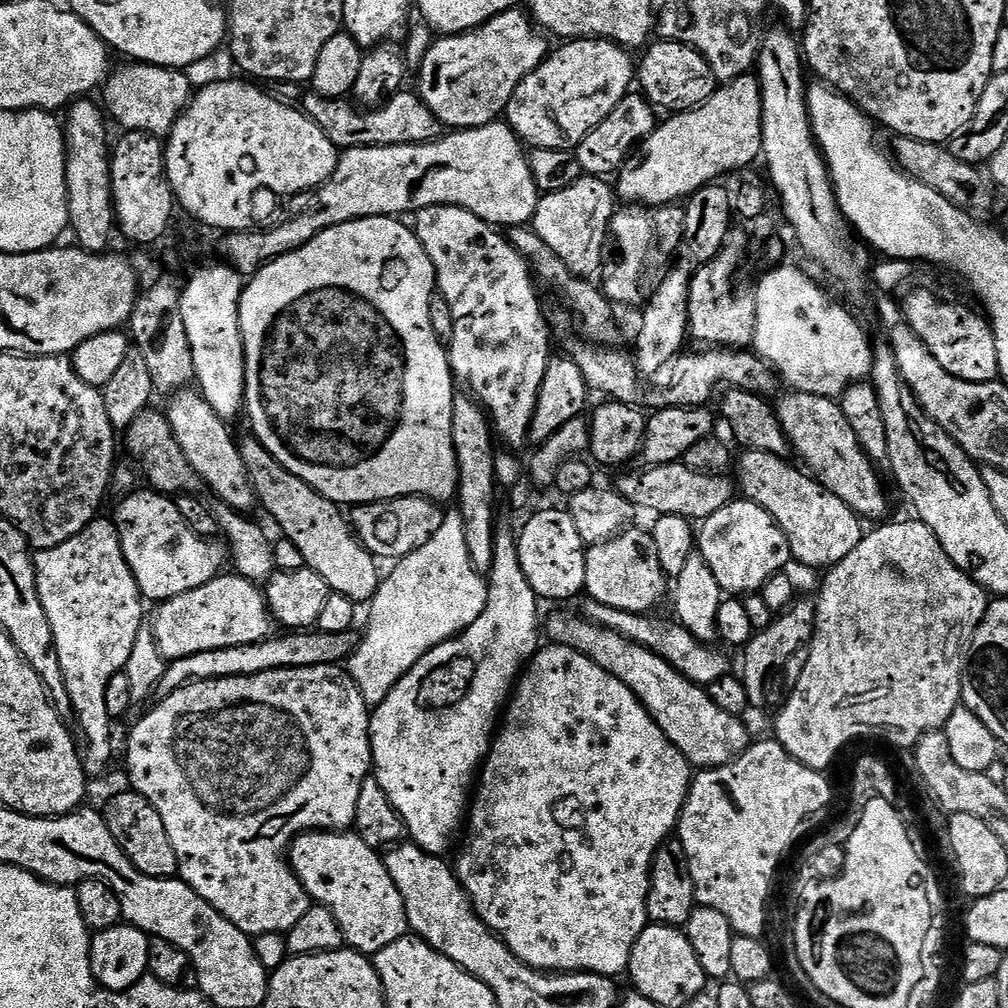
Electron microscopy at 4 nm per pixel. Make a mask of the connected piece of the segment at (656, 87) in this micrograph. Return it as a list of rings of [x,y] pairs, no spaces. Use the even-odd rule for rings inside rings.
[[[660,40],[653,43],[644,54],[638,60],[638,88],[640,84],[639,91],[657,109],[665,108],[668,114],[689,112],[691,108],[706,103],[715,94],[718,87],[716,75],[714,70],[710,70],[710,62],[706,62],[698,50],[673,40]]]

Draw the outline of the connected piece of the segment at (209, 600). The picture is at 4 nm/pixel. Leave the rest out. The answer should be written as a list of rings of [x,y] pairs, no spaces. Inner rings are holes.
[[[235,574],[215,576],[206,586],[198,586],[186,594],[178,594],[178,598],[170,598],[159,605],[156,617],[150,620],[150,627],[156,646],[165,661],[178,658],[190,658],[190,654],[198,654],[202,650],[226,650],[230,646],[250,646],[254,642],[267,640],[274,632],[272,613],[264,600],[264,593],[253,581]]]

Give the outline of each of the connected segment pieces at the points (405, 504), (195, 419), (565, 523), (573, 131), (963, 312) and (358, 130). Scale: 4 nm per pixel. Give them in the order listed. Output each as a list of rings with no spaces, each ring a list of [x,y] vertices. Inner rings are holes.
[[[400,496],[398,499],[359,504],[351,512],[353,531],[363,542],[364,548],[380,560],[397,560],[424,546],[442,526],[445,513],[439,503],[422,496]]]
[[[180,390],[171,397],[166,407],[166,415],[174,430],[174,438],[178,446],[182,446],[182,454],[190,462],[192,469],[200,475],[201,481],[208,484],[220,495],[219,499],[229,508],[235,508],[241,514],[251,513],[253,504],[257,503],[256,492],[248,481],[248,471],[242,462],[239,443],[232,440],[229,425],[204,401],[196,390]]]
[[[548,508],[545,512],[534,513],[518,532],[516,549],[522,562],[522,574],[526,574],[526,582],[530,582],[541,601],[572,600],[584,592],[586,545],[567,510],[559,512],[556,508]]]
[[[569,40],[559,45],[561,48],[549,51],[548,56],[541,62],[538,67],[530,74],[526,74],[526,78],[518,86],[518,90],[514,90],[514,94],[508,103],[508,111],[506,113],[506,123],[511,128],[512,133],[525,145],[532,148],[553,148],[554,150],[562,150],[563,152],[575,150],[580,145],[582,138],[586,138],[586,134],[590,134],[590,130],[594,130],[594,126],[598,126],[598,122],[602,122],[606,118],[606,114],[610,114],[610,110],[614,110],[614,106],[618,106],[618,102],[622,102],[622,98],[629,95],[631,86],[634,84],[634,56],[627,48],[621,48],[620,45],[613,40]]]
[[[920,288],[917,292],[909,291],[905,298],[904,304],[902,300],[902,319],[905,324],[910,326],[910,330],[914,330],[914,334],[918,334],[918,338],[922,338],[922,342],[926,346],[926,350],[930,350],[930,354],[934,354],[934,358],[938,358],[939,364],[942,366],[942,370],[946,370],[950,374],[954,374],[954,378],[962,378],[966,382],[990,382],[996,380],[1000,375],[1000,363],[998,362],[998,346],[996,345],[996,339],[992,333],[992,326],[988,323],[987,319],[979,311],[971,312],[964,304],[951,304],[948,300],[939,300],[934,293],[928,288]]]
[[[415,91],[395,92],[381,108],[352,112],[351,107],[353,105],[347,99],[328,100],[315,94],[308,94],[304,104],[302,103],[302,111],[320,127],[322,134],[326,134],[326,138],[330,138],[330,142],[338,150],[428,144],[440,139],[446,132],[444,125]]]

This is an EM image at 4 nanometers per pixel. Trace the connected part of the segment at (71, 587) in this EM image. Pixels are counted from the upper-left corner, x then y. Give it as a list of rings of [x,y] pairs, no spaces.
[[[97,518],[82,529],[74,538],[62,542],[53,548],[42,548],[35,553],[36,585],[42,610],[50,622],[52,644],[62,662],[62,674],[66,690],[72,695],[74,720],[80,723],[80,732],[84,735],[82,744],[82,763],[85,777],[100,776],[112,760],[112,724],[114,718],[106,710],[106,686],[110,678],[124,671],[126,662],[130,662],[130,650],[138,638],[138,630],[145,623],[142,597],[134,574],[122,554],[118,530],[111,519]]]

